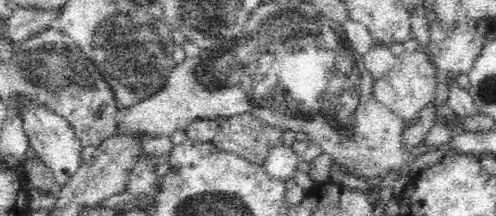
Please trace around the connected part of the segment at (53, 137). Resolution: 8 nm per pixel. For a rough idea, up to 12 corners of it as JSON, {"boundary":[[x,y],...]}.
{"boundary":[[46,106],[20,116],[29,144],[64,186],[83,165],[84,145]]}

